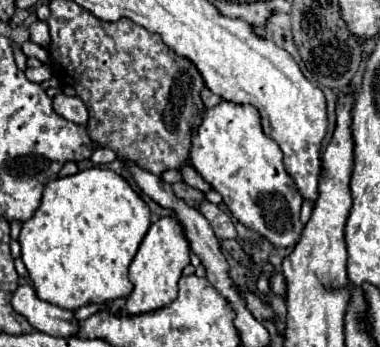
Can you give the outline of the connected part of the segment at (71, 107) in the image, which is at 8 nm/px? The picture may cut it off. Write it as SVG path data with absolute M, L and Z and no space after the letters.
M58 93L54 97L54 111L58 115L62 115L64 119L72 121L72 123L78 123L78 125L86 125L88 121L88 111L86 111L86 105L82 103L80 97L68 97L62 105L62 97L66 97L64 93Z

